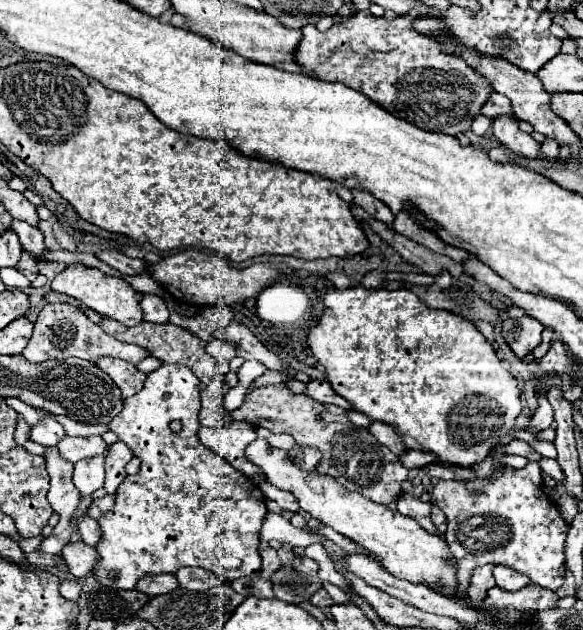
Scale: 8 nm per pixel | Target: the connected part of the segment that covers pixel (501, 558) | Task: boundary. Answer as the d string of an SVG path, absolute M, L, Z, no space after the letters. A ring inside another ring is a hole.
M527 463L513 475L507 475L507 467L495 471L499 477L483 489L467 489L461 481L439 479L431 493L431 503L447 515L445 541L459 563L461 589L467 587L471 571L487 563L507 565L545 589L561 589L565 577L559 575L559 569L565 563L567 525L561 519L557 505L543 493L539 463Z

